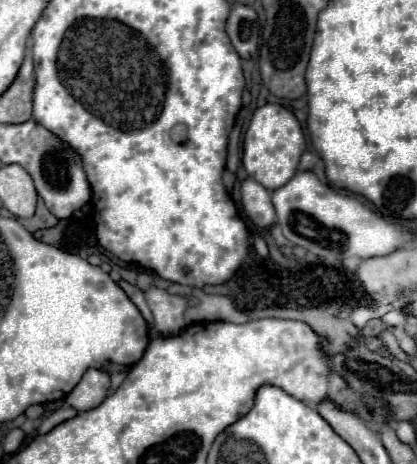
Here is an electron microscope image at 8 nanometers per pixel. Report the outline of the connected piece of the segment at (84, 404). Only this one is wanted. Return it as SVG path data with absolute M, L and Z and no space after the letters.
M88 370L78 386L66 396L66 404L76 408L78 412L92 410L102 404L110 388L110 378L102 370Z

